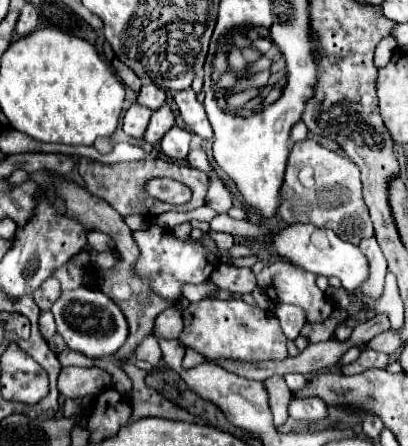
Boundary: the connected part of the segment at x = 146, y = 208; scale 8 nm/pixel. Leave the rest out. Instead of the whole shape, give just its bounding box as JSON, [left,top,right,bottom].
[77,157,209,217]

